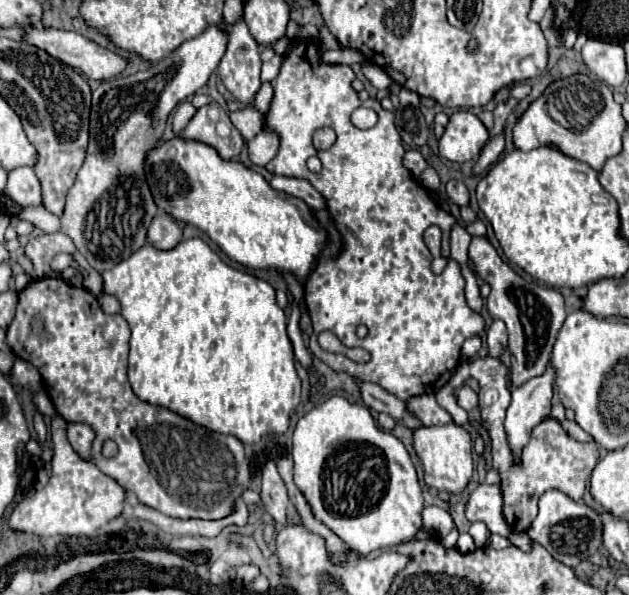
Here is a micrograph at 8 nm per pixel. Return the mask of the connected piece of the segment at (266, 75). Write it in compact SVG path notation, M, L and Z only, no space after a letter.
M277 54L271 62L264 62L260 73L262 83L271 82L273 78L277 78L277 74L281 70L281 64L283 64L283 56Z

